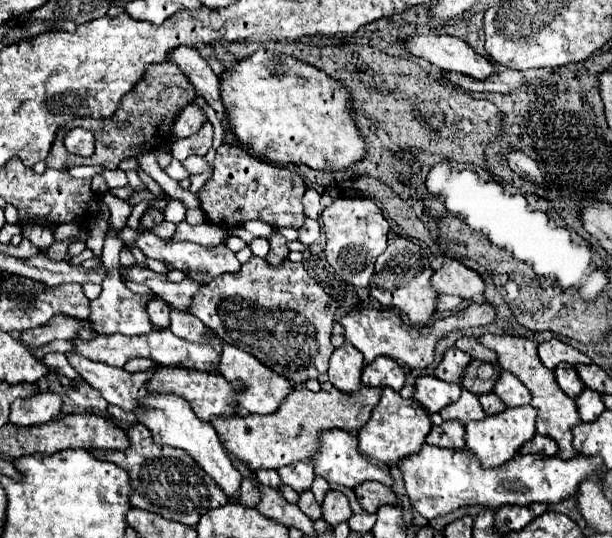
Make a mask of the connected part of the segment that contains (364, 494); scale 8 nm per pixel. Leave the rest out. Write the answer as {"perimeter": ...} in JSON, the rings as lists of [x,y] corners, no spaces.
{"perimeter":[[[367,481],[359,487],[355,487],[355,495],[357,495],[359,503],[363,505],[363,511],[367,511],[367,513],[377,513],[379,505],[395,505],[397,503],[393,489],[385,487],[383,483],[377,483],[377,481]]]}

